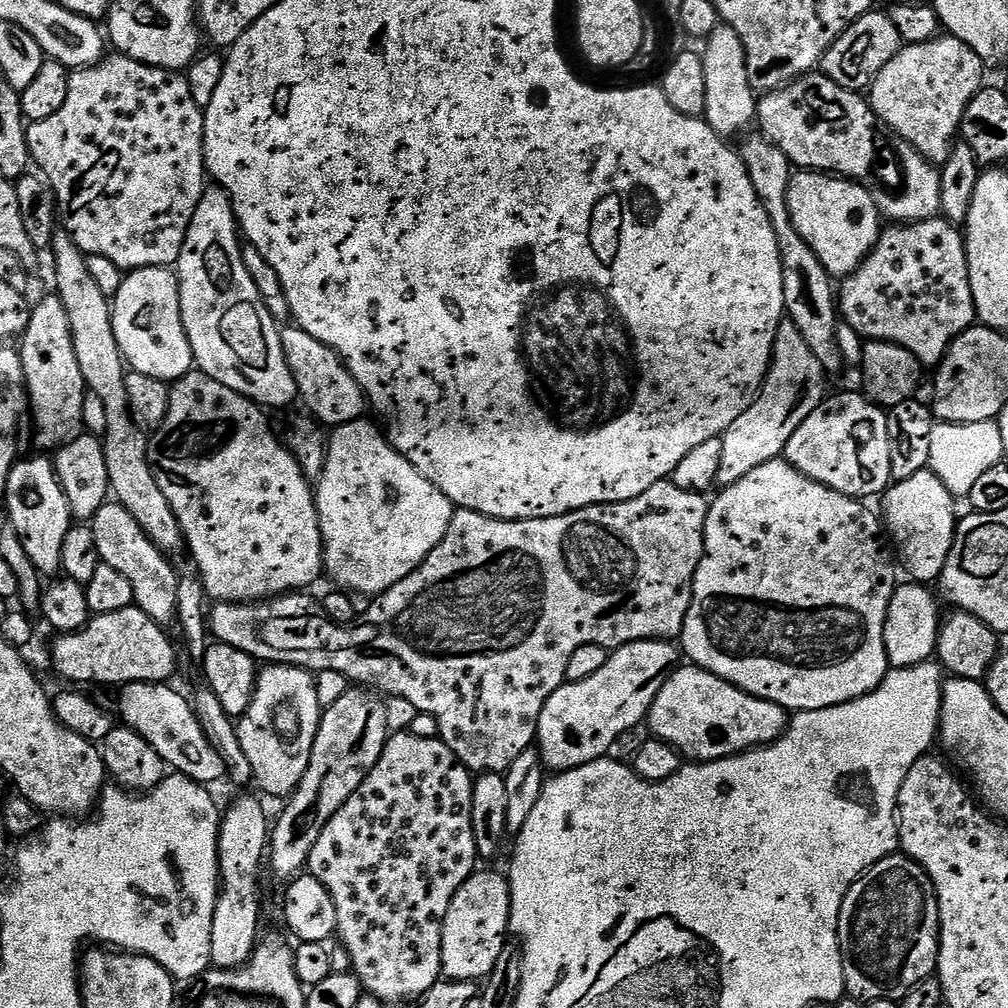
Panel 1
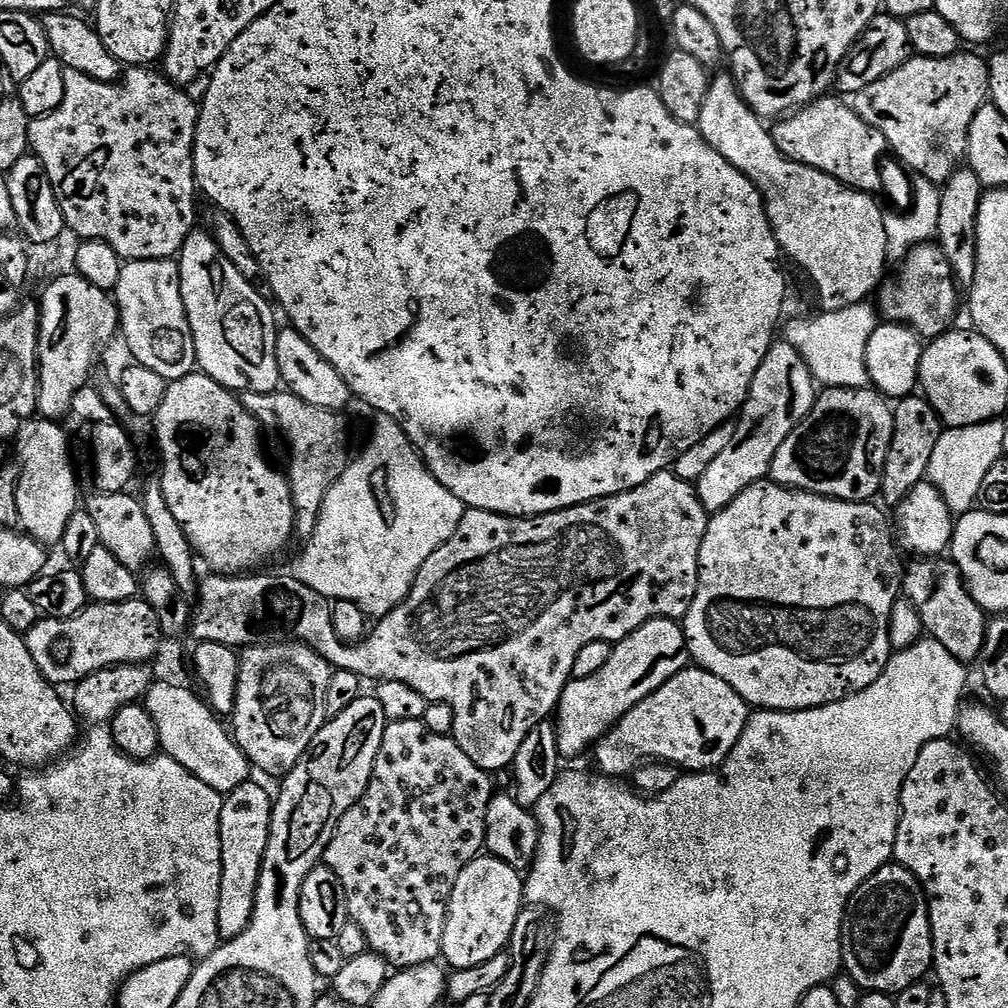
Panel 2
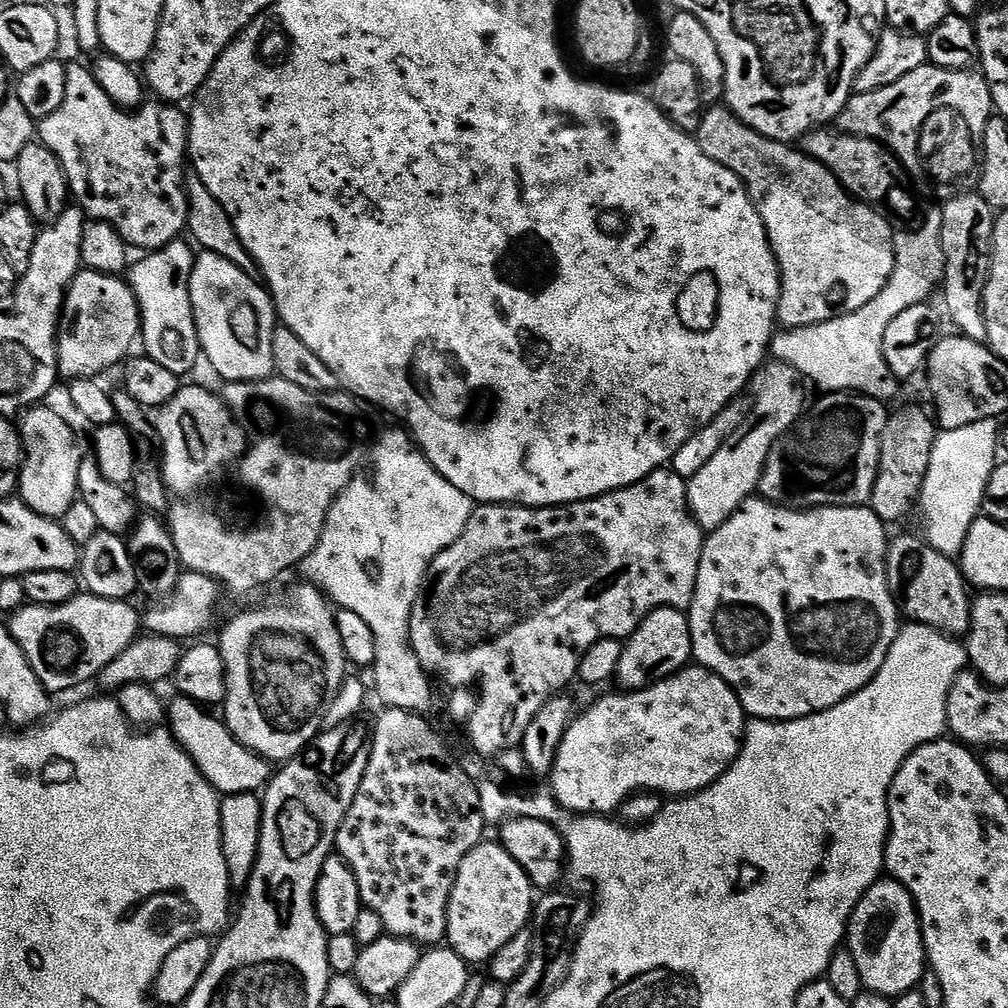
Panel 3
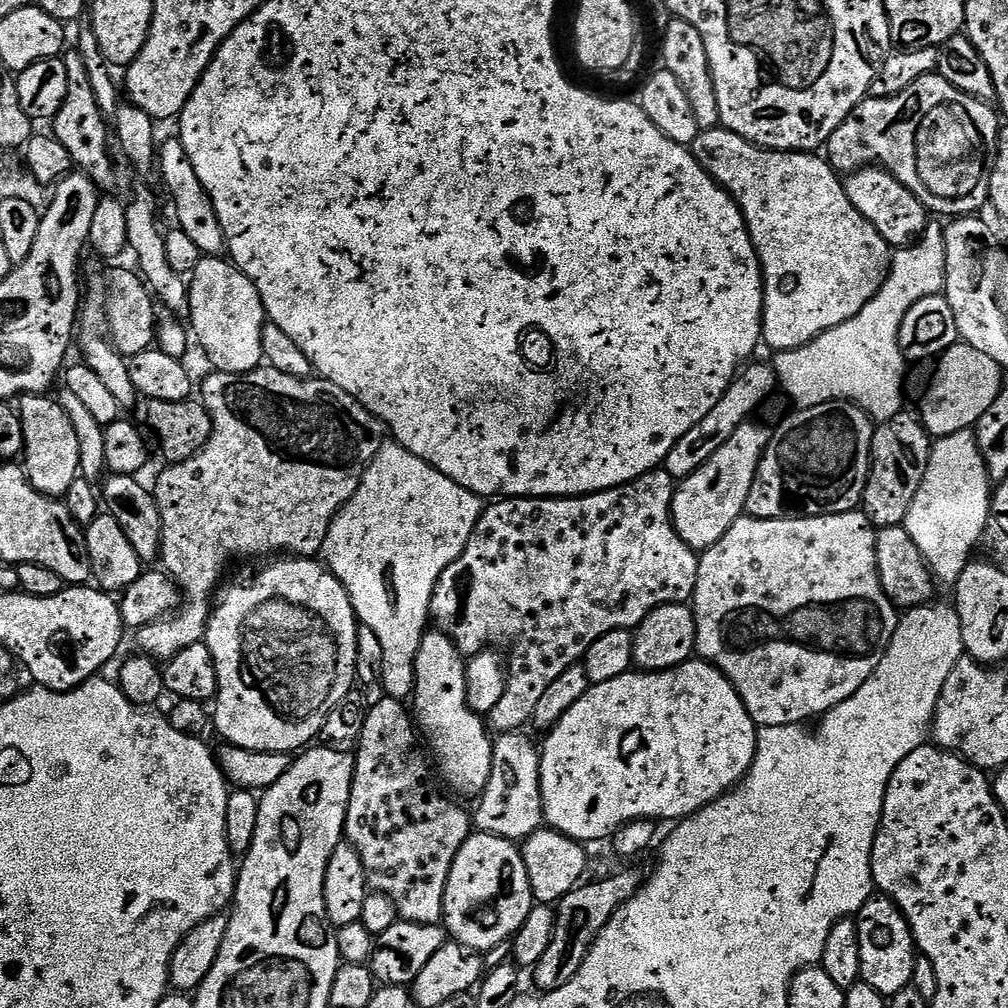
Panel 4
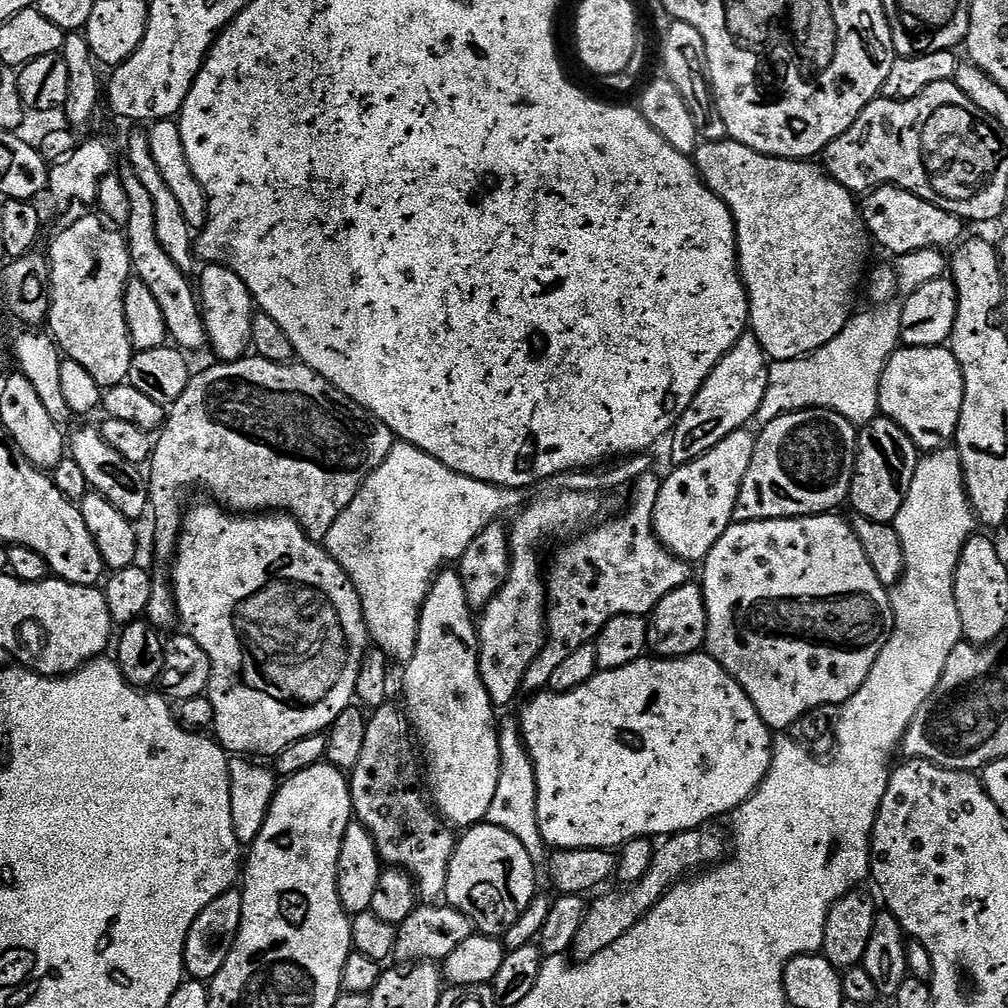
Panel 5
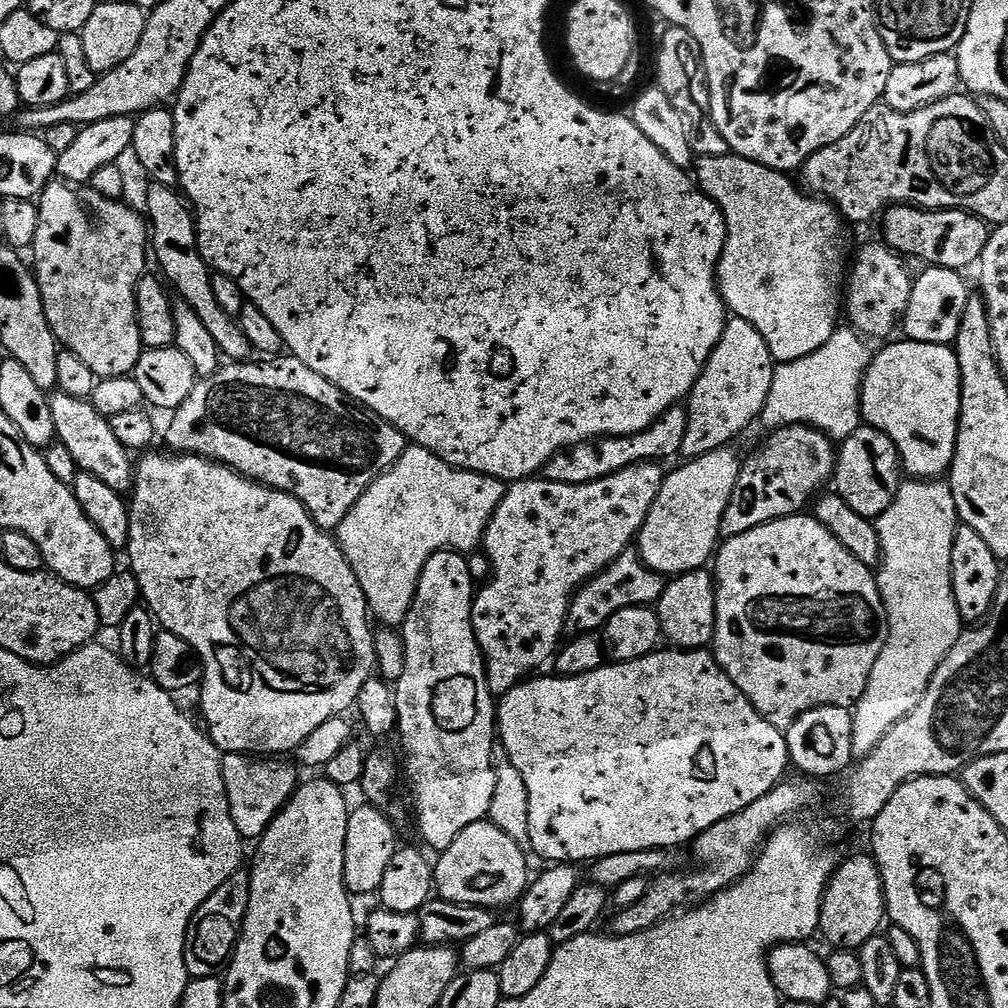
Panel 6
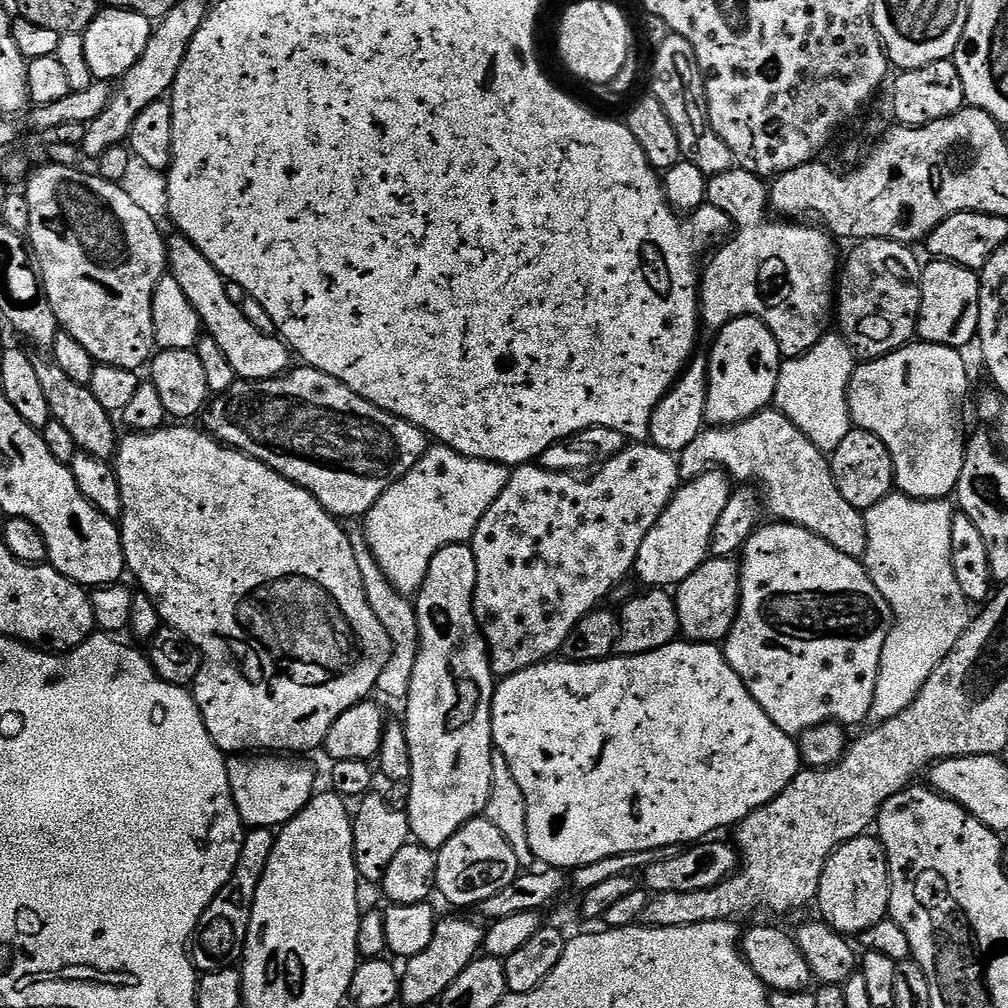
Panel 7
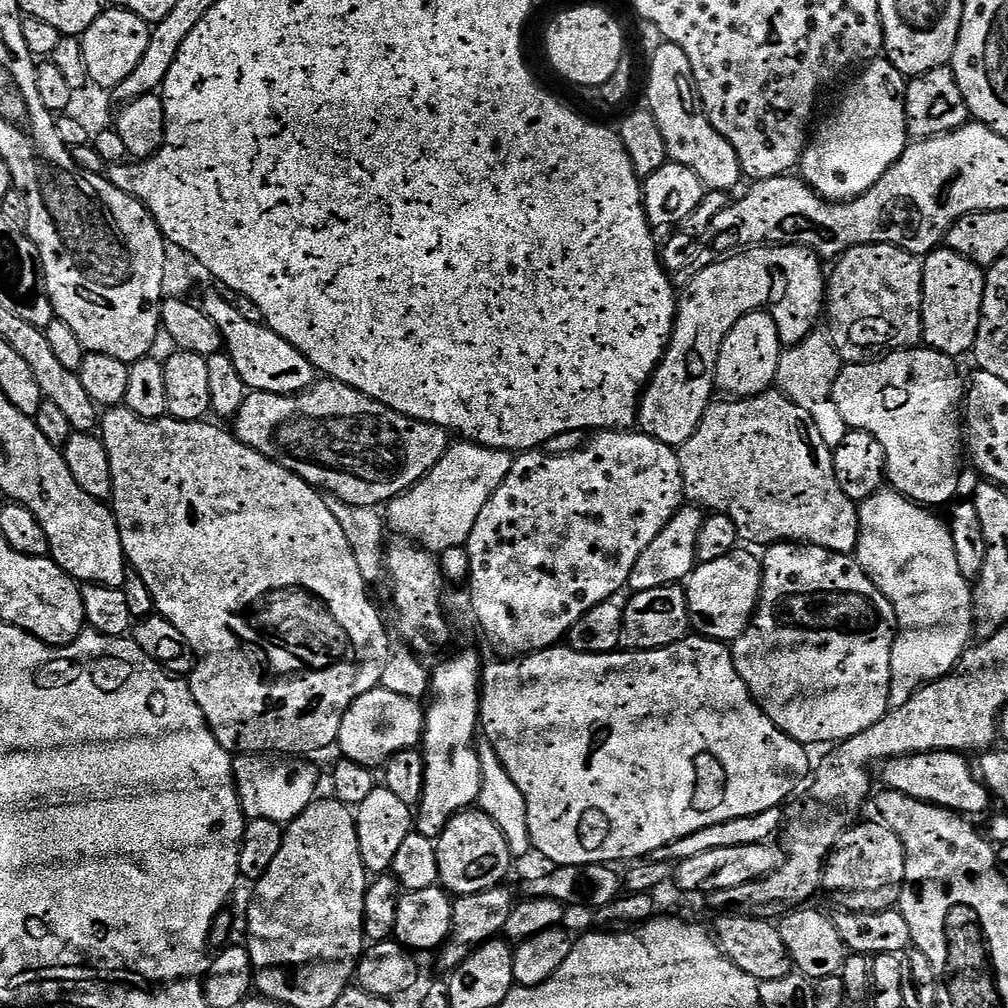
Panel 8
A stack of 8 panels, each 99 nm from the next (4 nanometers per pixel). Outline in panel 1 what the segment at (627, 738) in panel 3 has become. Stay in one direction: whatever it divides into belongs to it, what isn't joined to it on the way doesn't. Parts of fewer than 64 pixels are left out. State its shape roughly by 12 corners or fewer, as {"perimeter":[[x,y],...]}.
{"perimeter":[[695,666],[647,727],[692,762],[784,735],[789,713]]}

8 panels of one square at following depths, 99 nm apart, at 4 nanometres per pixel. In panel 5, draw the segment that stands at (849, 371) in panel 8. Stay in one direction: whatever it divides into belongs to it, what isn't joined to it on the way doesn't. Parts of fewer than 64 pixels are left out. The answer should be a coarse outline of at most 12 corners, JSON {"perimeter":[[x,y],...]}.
{"perimeter":[[900,347],[879,411],[926,452],[956,432],[964,379],[951,349]]}

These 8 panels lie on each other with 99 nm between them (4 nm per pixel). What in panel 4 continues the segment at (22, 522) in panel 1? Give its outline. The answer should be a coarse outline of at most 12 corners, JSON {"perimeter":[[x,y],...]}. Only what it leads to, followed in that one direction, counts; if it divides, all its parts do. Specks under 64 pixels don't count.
{"perimeter":[[44,394],[19,397],[22,467],[62,498],[80,472],[80,443]]}

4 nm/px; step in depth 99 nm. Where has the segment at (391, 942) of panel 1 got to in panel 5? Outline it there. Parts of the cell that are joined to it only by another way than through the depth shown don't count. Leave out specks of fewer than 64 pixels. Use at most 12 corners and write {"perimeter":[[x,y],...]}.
{"perimeter":[[401,709],[368,716],[352,811],[385,865],[436,902],[453,829],[416,785]]}

